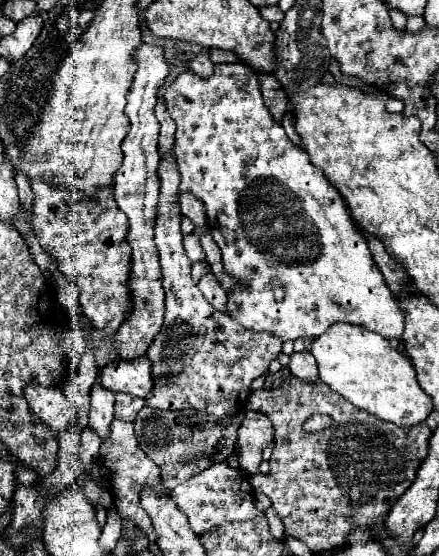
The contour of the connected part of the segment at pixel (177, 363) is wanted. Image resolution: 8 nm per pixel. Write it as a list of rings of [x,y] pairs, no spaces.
[[[174,159],[160,161],[160,201],[156,219],[156,247],[164,279],[165,315],[162,331],[146,351],[152,365],[154,387],[148,393],[146,405],[158,410],[195,409],[218,419],[224,419],[224,403],[244,403],[244,391],[250,383],[268,373],[268,365],[282,349],[282,341],[270,333],[248,331],[230,315],[216,311],[190,277],[192,263],[182,247],[178,183],[180,175]]]

